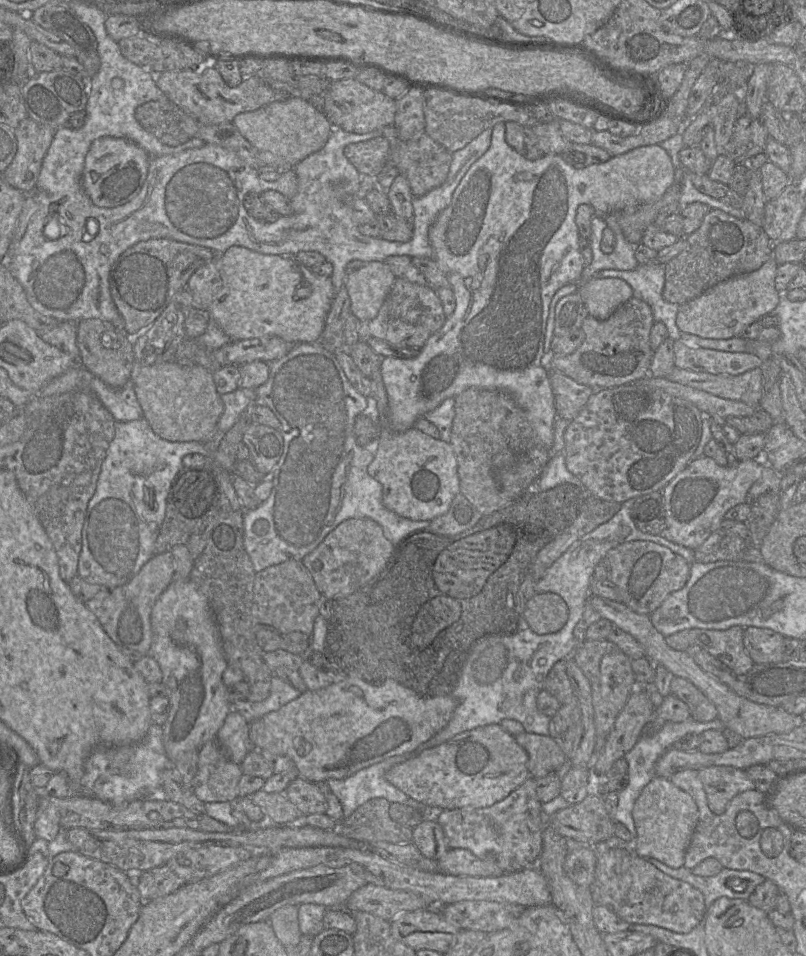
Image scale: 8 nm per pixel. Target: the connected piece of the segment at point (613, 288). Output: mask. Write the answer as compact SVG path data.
M593 277L578 289L590 316L605 320L633 297L633 289L619 278Z

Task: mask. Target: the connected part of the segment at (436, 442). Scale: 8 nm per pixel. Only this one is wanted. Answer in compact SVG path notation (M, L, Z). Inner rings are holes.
M380 370L368 378L379 412L379 434L373 446L374 458L368 466L368 474L382 485L382 502L387 509L407 519L431 521L444 514L453 498L460 493L453 448L450 443L414 427L404 432L389 429L385 423L388 397Z

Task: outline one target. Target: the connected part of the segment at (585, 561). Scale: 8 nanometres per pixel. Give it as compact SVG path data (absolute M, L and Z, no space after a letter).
M621 505L620 510L607 522L602 523L594 530L575 541L537 581L536 593L551 592L561 596L569 609L566 623L569 623L569 633L580 620L578 610L583 610L591 596L591 579L596 566L604 560L608 552L616 546L634 540L647 540L666 546L674 553L681 555L689 564L695 562L694 550L674 543L661 534L650 534L641 531L632 519L632 508Z

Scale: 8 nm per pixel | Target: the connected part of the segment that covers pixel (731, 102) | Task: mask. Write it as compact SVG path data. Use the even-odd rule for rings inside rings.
M746 86L737 87L733 93L727 93L718 104L718 114L714 118L715 144L718 155L727 154L726 146L730 142L737 119L746 113Z

